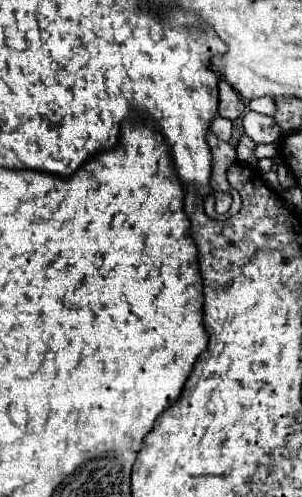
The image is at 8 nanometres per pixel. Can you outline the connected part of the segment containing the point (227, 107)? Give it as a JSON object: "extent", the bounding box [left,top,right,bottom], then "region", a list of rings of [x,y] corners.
{"extent":[218,79,244,119],"region":[[[220,79],[218,87],[220,87],[218,115],[220,115],[220,117],[226,117],[226,119],[236,119],[236,117],[240,117],[242,111],[244,111],[244,103],[242,103],[242,99],[238,97],[238,93],[236,93],[224,79]]]}

